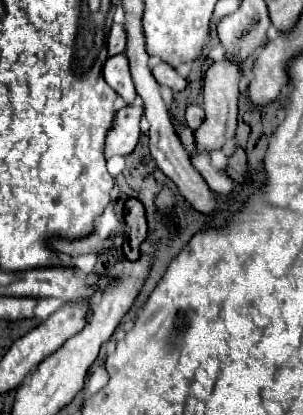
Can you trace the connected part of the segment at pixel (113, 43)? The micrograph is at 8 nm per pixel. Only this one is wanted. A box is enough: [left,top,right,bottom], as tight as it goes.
[107,25,125,57]

